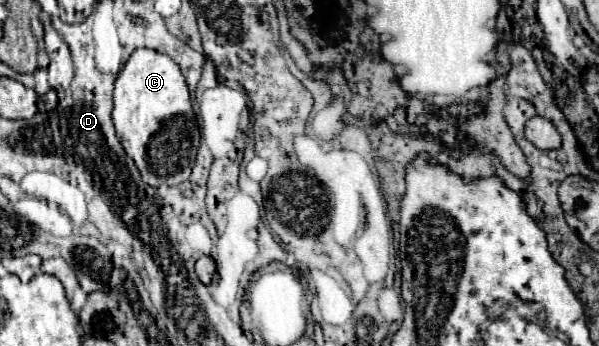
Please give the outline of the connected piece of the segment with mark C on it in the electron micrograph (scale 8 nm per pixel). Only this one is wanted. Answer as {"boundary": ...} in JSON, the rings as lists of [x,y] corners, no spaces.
{"boundary":[[[153,49],[133,51],[117,75],[113,101],[113,123],[127,155],[133,155],[131,151],[143,151],[147,155],[147,169],[165,185],[187,181],[195,165],[201,133],[179,65],[169,55]]]}

